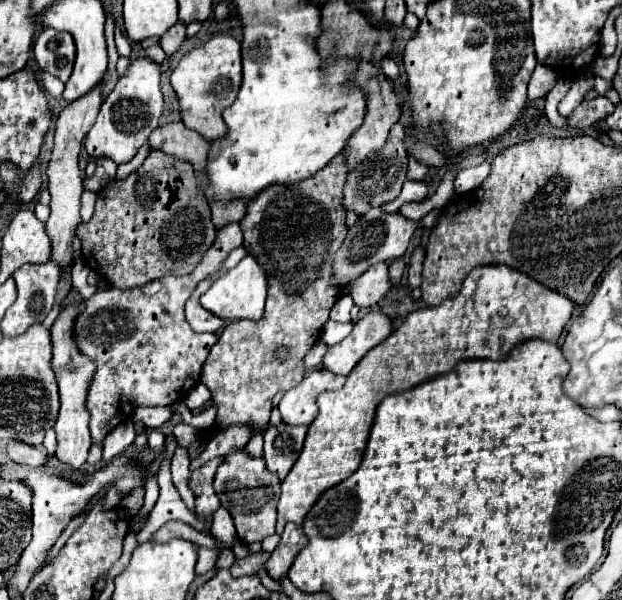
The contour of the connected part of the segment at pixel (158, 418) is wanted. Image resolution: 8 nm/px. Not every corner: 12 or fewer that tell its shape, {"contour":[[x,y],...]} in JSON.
{"contour":[[137,406],[131,414],[133,422],[155,430],[169,420],[173,410]]}

